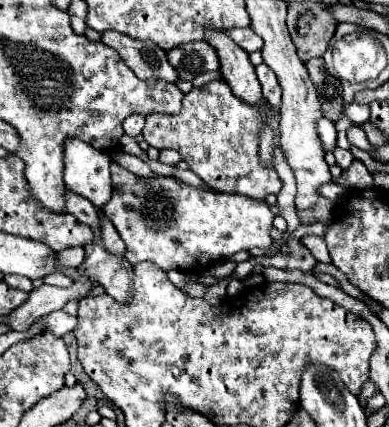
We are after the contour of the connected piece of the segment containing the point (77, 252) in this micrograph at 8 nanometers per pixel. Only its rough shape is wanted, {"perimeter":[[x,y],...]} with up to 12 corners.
{"perimeter":[[82,247],[64,249],[56,255],[58,265],[80,265],[84,259]]}

